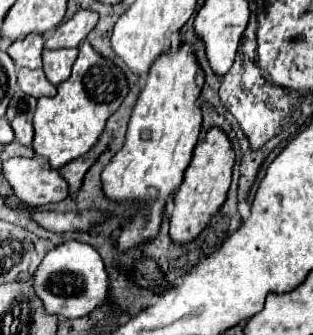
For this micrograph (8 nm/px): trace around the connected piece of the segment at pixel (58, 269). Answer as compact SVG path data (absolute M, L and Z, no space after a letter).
M66 241L44 257L34 275L34 287L48 313L56 313L60 319L76 319L92 313L108 299L108 273L92 245Z

